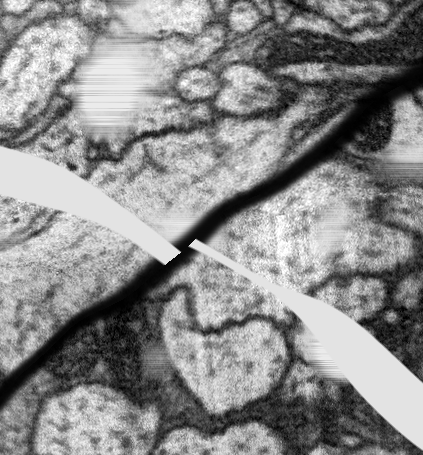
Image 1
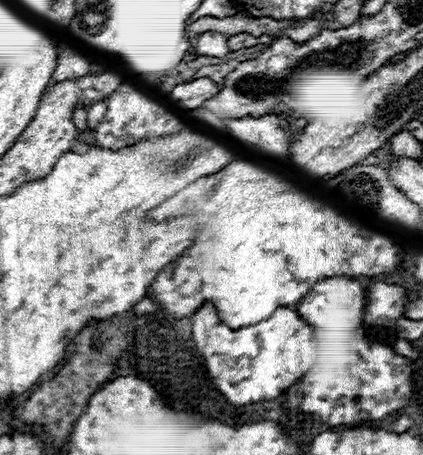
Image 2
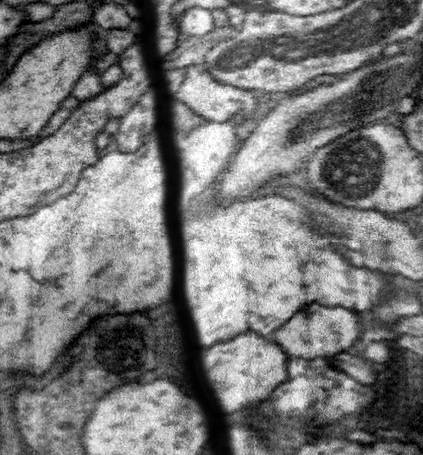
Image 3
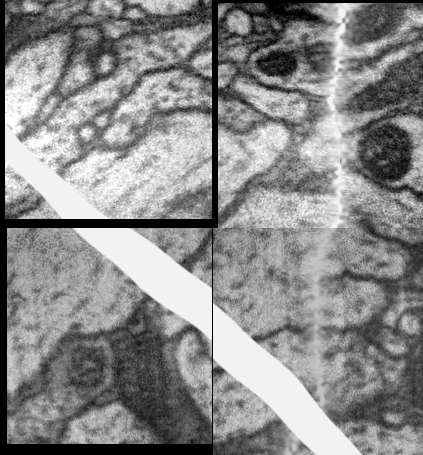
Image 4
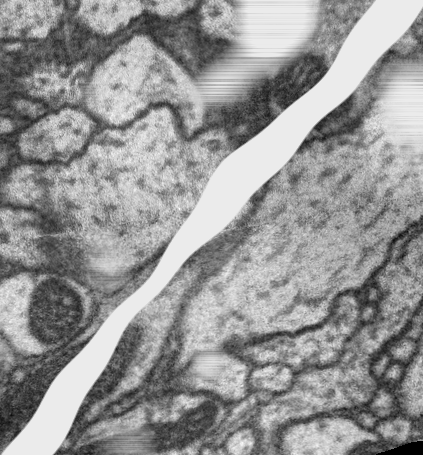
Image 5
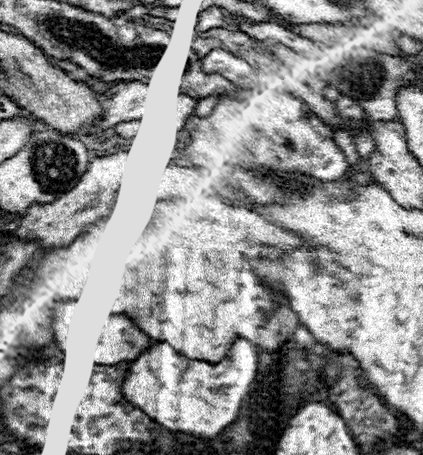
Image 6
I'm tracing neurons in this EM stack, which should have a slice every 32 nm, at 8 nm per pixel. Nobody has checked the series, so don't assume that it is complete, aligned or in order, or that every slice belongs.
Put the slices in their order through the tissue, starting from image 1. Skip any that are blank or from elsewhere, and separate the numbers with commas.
1, 5, 3, 4, 2, 6

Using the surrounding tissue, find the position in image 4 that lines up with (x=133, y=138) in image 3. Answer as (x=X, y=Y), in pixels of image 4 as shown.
(x=122, y=131)

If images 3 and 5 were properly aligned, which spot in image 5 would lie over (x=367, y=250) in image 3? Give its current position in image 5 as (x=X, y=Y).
(x=29, y=226)

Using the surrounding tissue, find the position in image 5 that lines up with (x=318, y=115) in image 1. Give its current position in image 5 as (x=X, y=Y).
(x=163, y=366)

